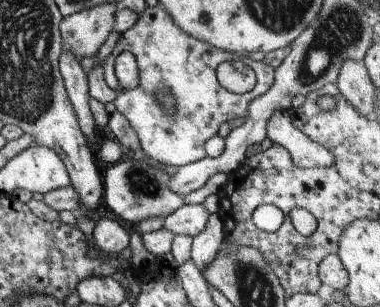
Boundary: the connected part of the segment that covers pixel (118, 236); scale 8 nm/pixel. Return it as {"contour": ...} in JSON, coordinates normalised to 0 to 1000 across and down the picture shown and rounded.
{"contour":[[[255,707],[242,762],[255,811],[295,834],[308,834],[339,801],[342,762],[334,746],[287,707]]]}

